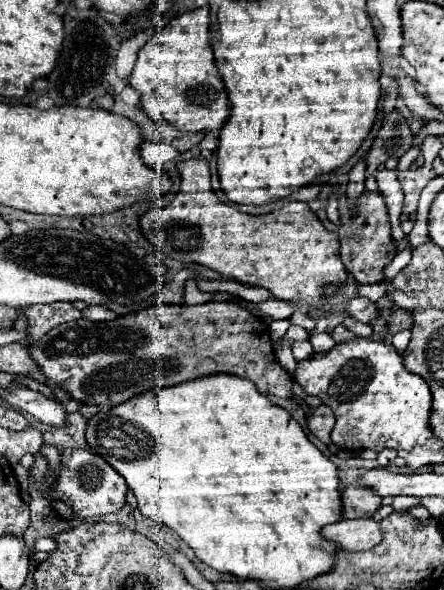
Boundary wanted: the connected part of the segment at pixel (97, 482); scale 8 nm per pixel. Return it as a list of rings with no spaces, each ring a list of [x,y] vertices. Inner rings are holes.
[[[68,449],[68,453],[62,453],[62,469],[58,473],[58,481],[56,481],[56,489],[46,491],[40,485],[42,475],[48,469],[48,461],[44,457],[36,457],[32,469],[30,469],[30,477],[36,485],[36,489],[50,501],[52,511],[56,511],[62,519],[86,519],[90,515],[106,515],[106,513],[114,513],[118,511],[124,503],[126,503],[126,481],[98,455],[84,451],[84,449]]]

